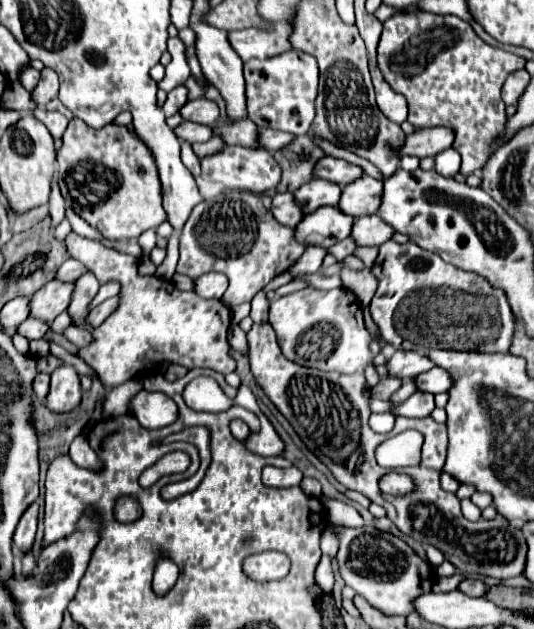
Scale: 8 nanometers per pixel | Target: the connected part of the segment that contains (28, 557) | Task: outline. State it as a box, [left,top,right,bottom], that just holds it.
[20,554,36,578]

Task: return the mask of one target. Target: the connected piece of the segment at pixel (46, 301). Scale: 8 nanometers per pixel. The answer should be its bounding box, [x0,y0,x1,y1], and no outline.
[30,280,72,324]

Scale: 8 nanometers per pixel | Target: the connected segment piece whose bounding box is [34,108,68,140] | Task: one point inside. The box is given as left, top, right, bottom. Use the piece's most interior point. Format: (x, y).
(56, 123)

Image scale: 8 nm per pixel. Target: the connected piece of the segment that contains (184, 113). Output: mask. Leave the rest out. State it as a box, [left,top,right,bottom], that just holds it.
[178,98,218,126]

